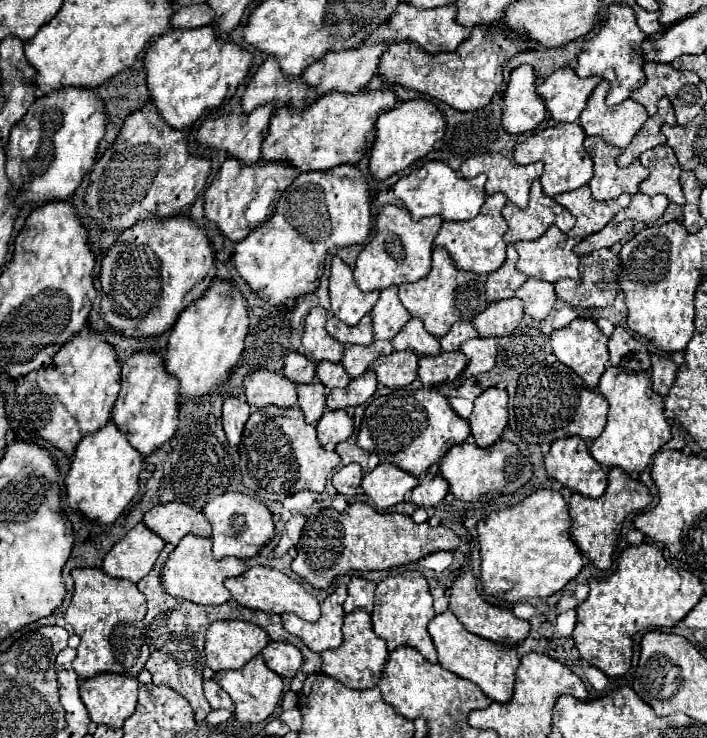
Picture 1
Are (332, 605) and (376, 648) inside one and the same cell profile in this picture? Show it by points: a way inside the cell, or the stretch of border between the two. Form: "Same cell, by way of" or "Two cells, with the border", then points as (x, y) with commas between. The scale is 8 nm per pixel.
Two cells, with the border (320, 654), (323, 653), (326, 649), (333, 649), (339, 647), (342, 644), (343, 633), (341, 628), (344, 624), (345, 614)

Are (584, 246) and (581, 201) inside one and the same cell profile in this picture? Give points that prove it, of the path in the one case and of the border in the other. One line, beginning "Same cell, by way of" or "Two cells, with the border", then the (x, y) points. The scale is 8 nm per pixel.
Two cells, with the border (582, 238), (587, 237), (588, 235), (593, 235), (594, 233), (596, 233), (596, 231), (600, 231), (600, 229), (603, 229), (608, 223), (612, 222)

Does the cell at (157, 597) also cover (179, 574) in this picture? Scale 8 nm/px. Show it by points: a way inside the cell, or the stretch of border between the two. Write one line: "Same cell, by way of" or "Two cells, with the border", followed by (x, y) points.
Two cells, with the border (162, 583), (164, 591), (172, 595), (172, 597), (185, 599), (200, 605), (220, 606), (227, 603), (231, 598)

